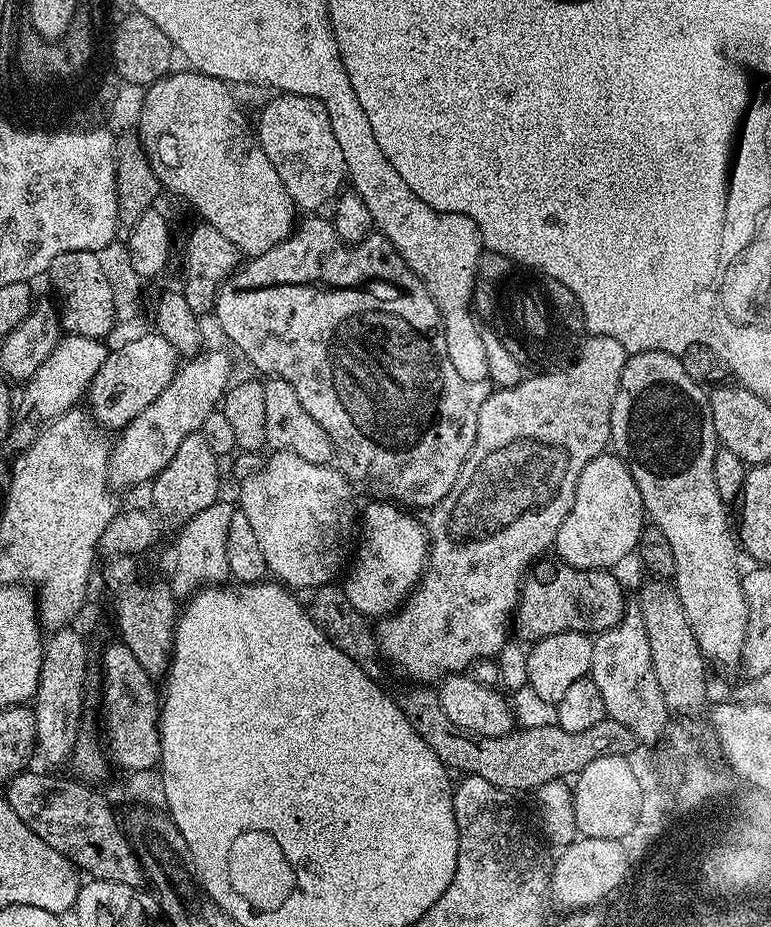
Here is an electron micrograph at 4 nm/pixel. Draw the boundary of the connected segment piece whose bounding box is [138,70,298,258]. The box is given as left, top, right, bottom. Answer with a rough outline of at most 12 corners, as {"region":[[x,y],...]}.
{"region":[[147,85],[140,144],[245,257],[292,235],[296,203],[248,148],[233,89]]}

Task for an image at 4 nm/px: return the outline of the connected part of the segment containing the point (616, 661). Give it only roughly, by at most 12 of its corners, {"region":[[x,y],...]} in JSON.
{"region":[[639,607],[592,640],[607,719],[656,744],[670,713]]}

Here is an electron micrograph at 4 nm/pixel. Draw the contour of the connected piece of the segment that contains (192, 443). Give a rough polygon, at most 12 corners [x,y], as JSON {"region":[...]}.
{"region":[[191,432],[151,481],[161,517],[185,522],[221,495],[221,461]]}

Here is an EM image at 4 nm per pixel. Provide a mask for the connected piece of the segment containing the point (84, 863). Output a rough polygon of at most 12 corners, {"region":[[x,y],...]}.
{"region":[[25,770],[14,814],[85,877],[140,882],[121,817],[87,783]]}

